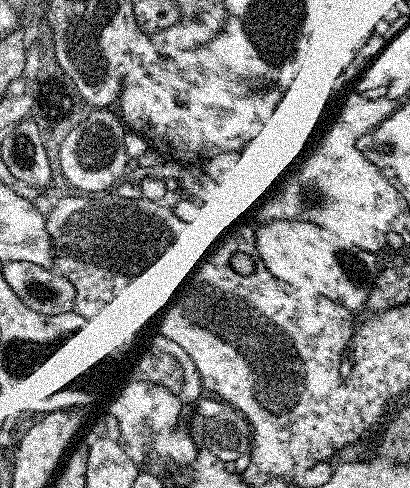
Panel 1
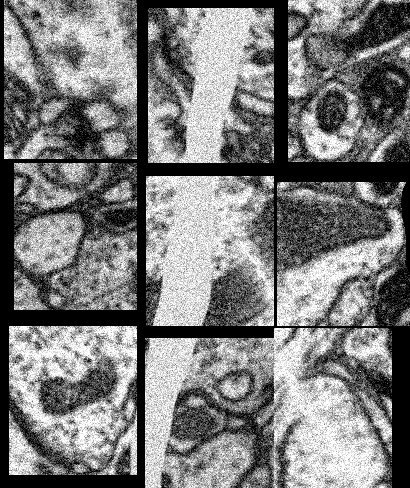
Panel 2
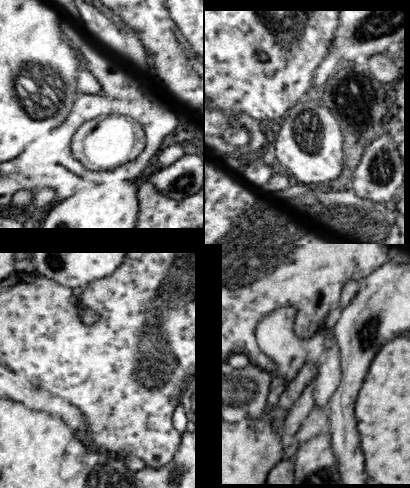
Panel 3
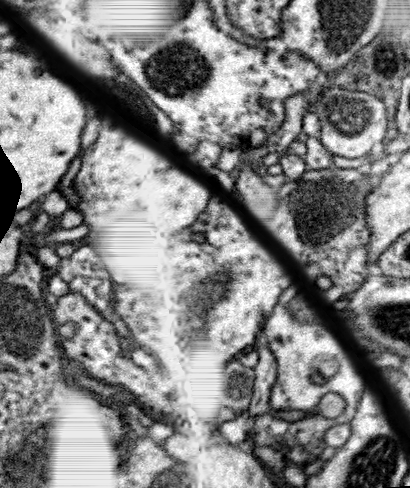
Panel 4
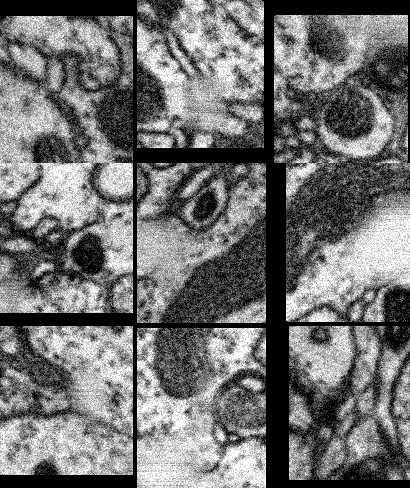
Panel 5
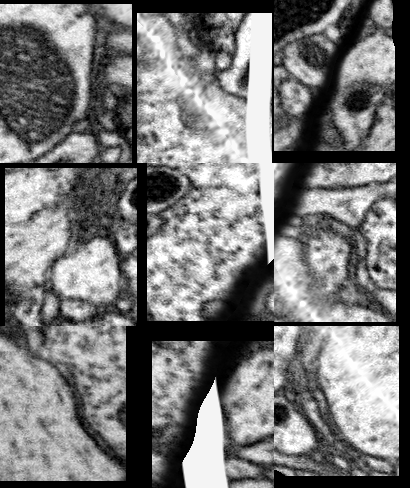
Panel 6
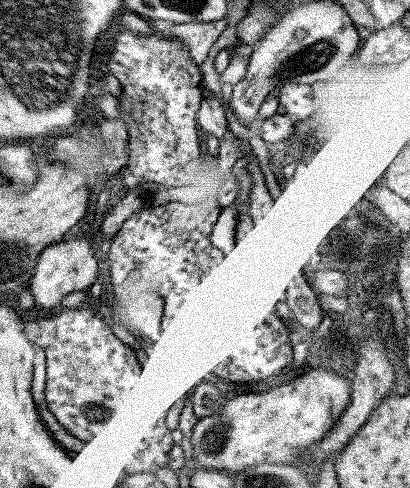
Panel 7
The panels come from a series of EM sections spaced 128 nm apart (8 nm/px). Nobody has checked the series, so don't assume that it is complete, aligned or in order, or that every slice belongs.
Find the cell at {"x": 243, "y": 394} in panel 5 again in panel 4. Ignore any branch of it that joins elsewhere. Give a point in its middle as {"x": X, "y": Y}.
{"x": 234, "y": 388}

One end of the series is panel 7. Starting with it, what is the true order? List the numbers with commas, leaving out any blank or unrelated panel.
7, 6, 2, 3, 5, 1, 4

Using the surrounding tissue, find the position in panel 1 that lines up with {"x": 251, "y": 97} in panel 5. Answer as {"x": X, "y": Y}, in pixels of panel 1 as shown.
{"x": 198, "y": 144}

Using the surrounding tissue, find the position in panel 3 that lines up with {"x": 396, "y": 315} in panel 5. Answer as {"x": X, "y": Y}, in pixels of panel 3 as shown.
{"x": 376, "y": 307}

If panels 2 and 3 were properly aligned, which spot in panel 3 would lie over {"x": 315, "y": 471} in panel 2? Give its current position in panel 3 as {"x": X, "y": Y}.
{"x": 377, "y": 427}

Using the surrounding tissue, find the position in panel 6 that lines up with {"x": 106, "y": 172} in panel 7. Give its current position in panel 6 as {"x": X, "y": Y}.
{"x": 102, "y": 176}

